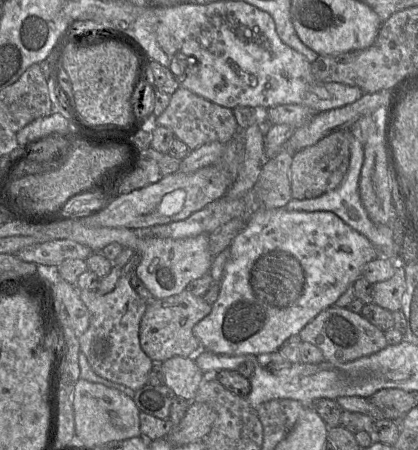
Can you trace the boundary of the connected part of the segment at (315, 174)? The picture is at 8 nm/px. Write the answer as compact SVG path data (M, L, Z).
M342 130L295 153L290 171L292 198L299 200L316 198L339 187L349 169L350 142L353 139L354 136L350 130Z

